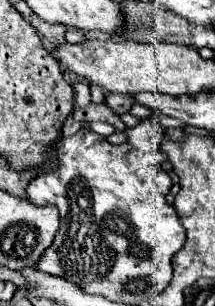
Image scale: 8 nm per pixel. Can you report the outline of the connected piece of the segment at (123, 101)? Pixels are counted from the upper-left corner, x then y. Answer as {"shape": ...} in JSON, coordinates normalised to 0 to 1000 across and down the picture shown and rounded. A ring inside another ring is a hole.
{"shape":[[[521,304],[521,310],[493,310],[484,337],[493,337],[530,369],[549,369],[549,356],[567,356],[567,363],[586,369],[586,363],[614,350],[623,324],[614,324],[614,310],[540,310],[540,304]]]}

